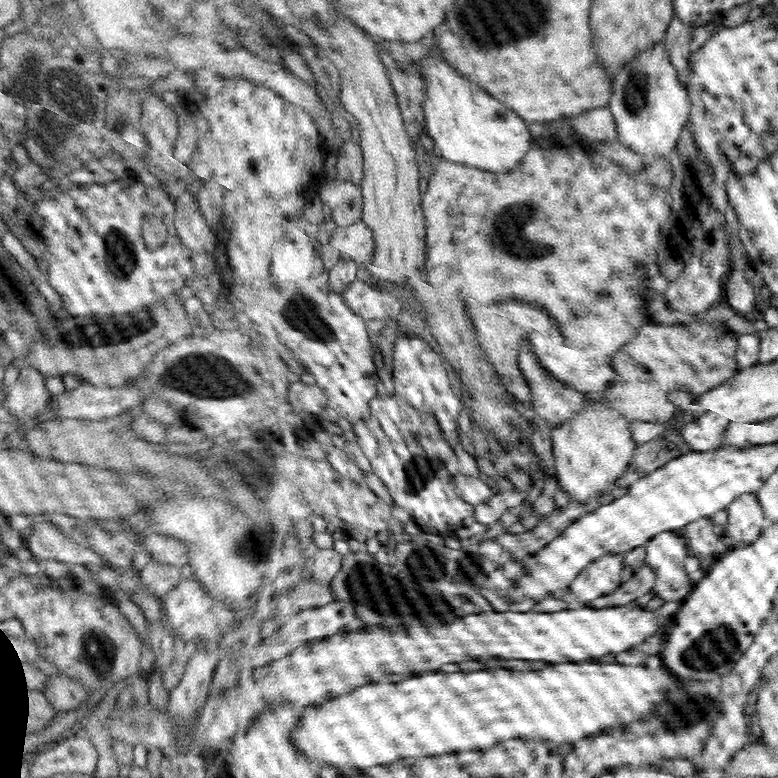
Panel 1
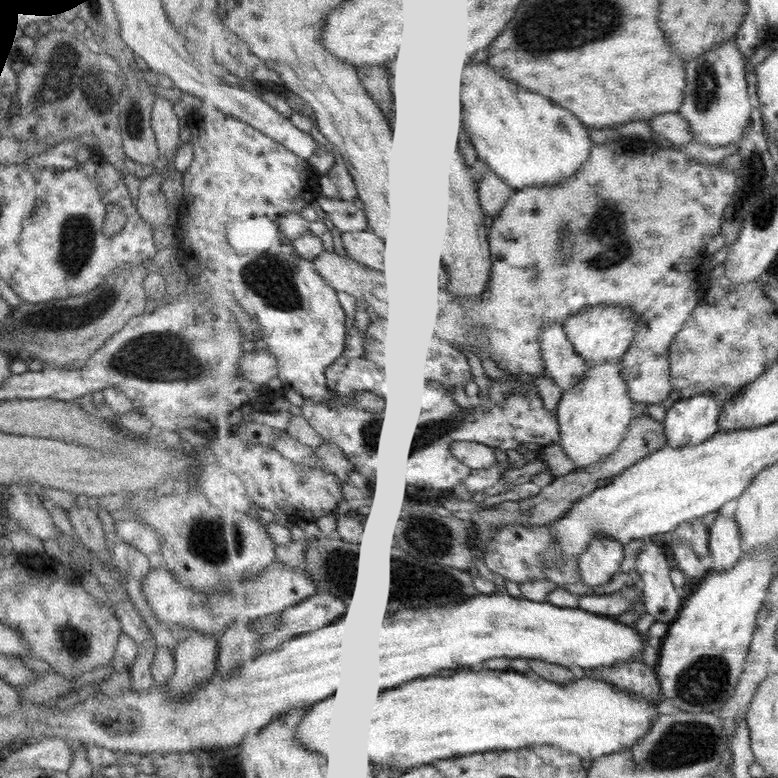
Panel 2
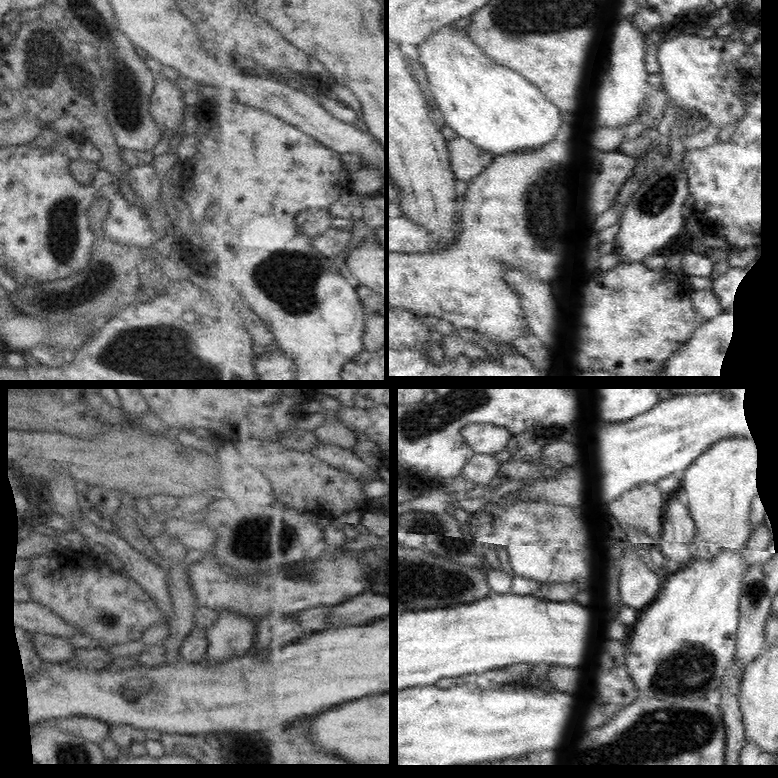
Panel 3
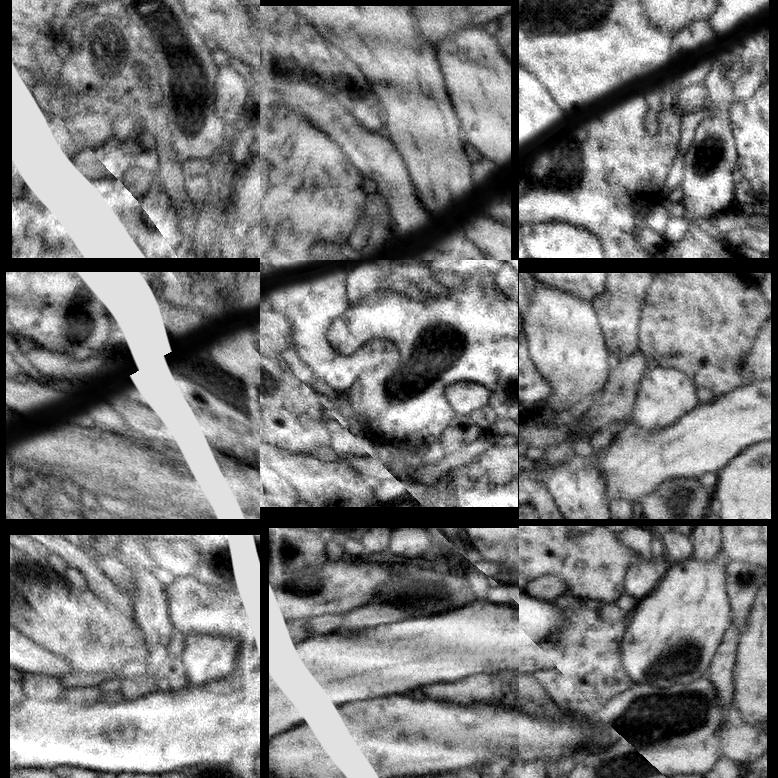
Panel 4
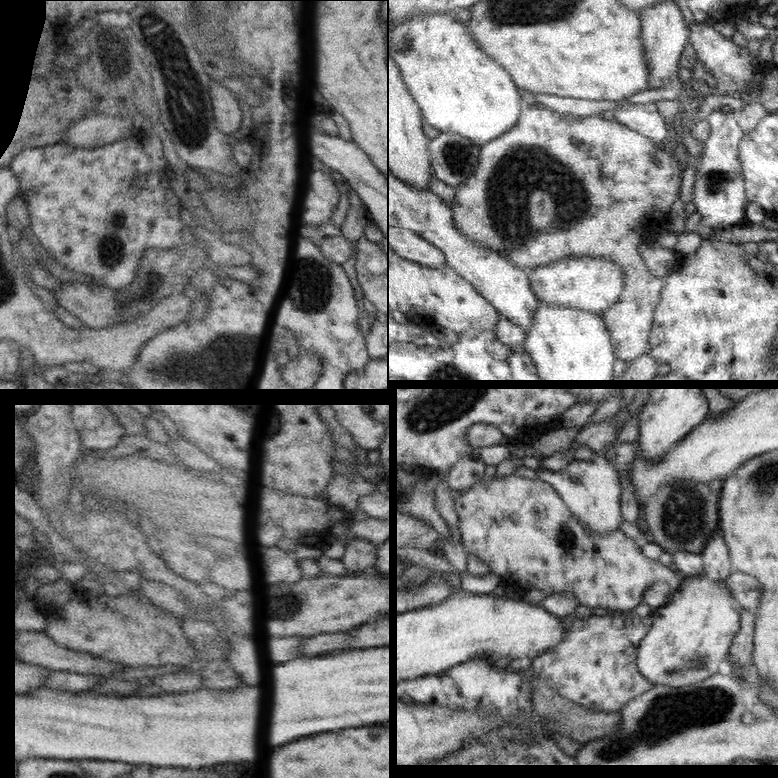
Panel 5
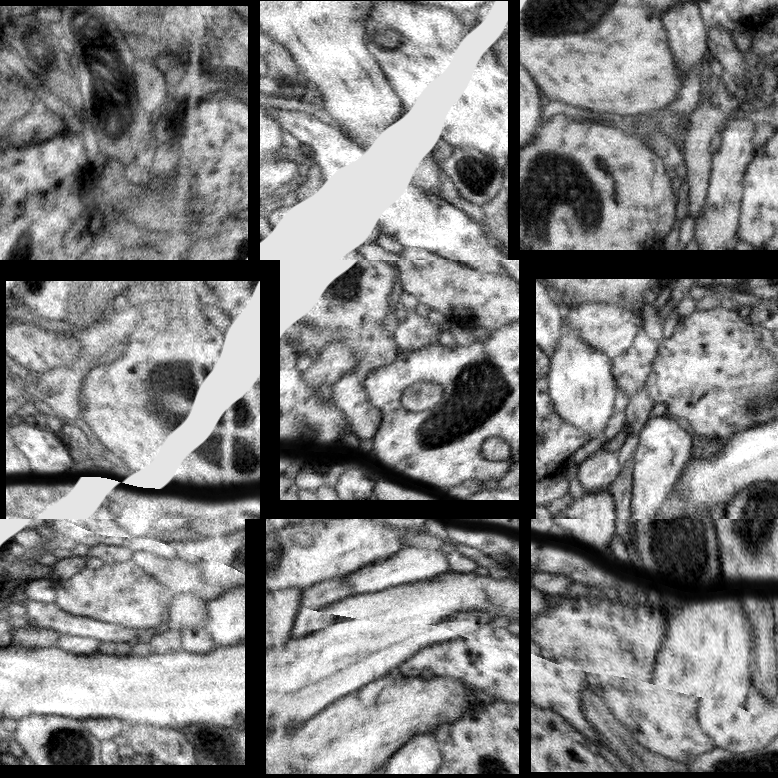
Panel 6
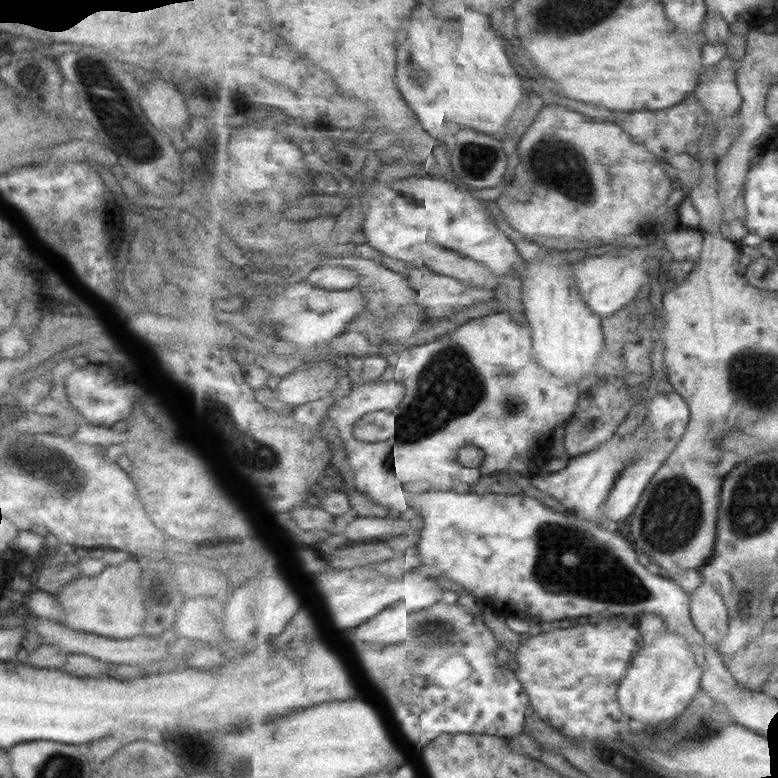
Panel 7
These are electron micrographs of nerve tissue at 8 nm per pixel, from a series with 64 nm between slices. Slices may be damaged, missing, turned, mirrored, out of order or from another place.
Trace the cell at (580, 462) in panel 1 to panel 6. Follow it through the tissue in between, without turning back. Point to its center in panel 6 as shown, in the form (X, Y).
(581, 381)

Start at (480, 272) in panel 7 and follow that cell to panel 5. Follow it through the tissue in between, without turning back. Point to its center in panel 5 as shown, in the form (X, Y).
(408, 245)

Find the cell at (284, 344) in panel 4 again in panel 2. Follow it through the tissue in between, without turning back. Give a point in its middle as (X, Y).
(259, 366)

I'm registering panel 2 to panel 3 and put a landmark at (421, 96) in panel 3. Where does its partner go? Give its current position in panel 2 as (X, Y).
(384, 112)

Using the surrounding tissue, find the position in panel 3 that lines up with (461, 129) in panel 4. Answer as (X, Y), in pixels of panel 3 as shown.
(436, 111)

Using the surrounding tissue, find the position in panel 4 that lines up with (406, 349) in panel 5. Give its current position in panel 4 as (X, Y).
(391, 296)

